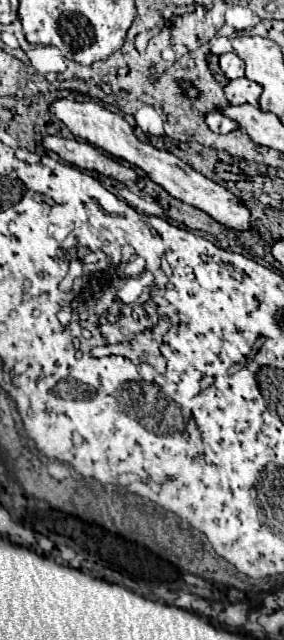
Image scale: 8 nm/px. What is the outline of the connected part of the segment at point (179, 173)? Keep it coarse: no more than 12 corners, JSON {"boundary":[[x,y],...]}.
{"boundary":[[94,101],[52,103],[76,137],[140,167],[172,197],[230,229],[250,211],[168,151],[138,141]]}

